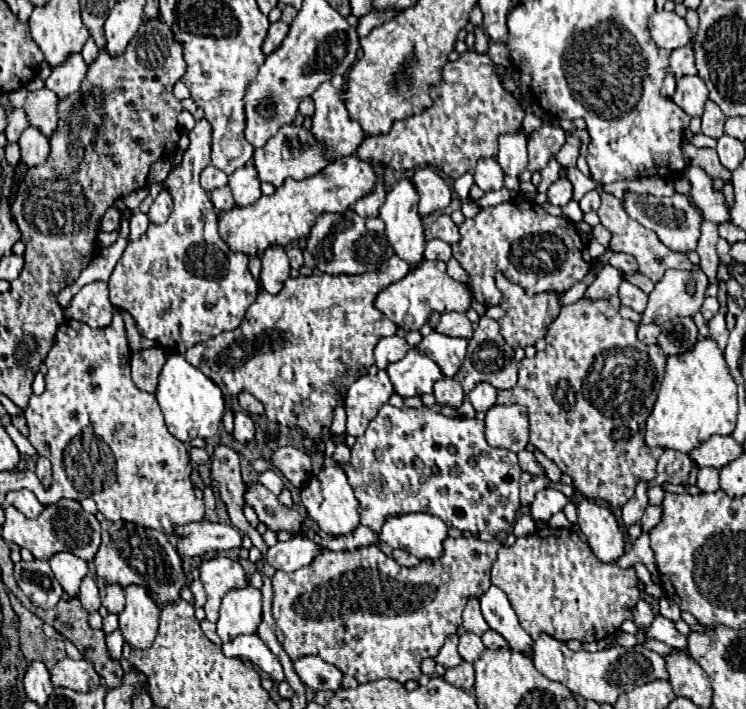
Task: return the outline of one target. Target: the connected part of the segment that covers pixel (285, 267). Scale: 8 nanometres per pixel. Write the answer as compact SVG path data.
M269 247L263 255L261 255L261 261L263 261L263 269L261 269L261 285L265 287L265 291L269 293L279 293L285 279L289 279L289 259L287 259L287 253L283 251L283 247Z

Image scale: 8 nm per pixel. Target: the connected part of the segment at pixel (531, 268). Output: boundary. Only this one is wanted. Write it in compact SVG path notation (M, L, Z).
M513 199L495 207L485 207L477 217L459 225L461 241L453 245L453 257L471 275L471 291L483 305L499 305L501 293L491 281L491 273L503 271L529 293L563 293L585 277L591 257L583 237L565 217L545 213L535 201Z

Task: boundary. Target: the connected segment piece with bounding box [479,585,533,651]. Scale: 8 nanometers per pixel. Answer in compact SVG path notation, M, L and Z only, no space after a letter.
M491 585L481 597L481 613L487 621L487 625L497 631L501 637L507 639L507 643L513 647L513 649L519 649L519 651L529 651L531 647L531 637L521 629L519 621L517 621L517 615L507 599L507 595Z

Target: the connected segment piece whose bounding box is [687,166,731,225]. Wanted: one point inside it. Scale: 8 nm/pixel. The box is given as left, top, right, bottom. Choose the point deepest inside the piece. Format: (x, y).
(711, 202)

